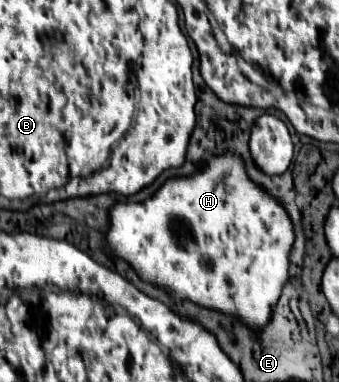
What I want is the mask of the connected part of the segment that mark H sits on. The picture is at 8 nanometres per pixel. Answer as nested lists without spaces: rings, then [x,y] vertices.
[[[238,155],[212,157],[200,173],[166,181],[154,197],[140,205],[118,203],[110,217],[112,227],[106,235],[110,243],[108,247],[112,247],[114,255],[126,259],[144,281],[164,287],[178,299],[238,315],[252,329],[270,321],[270,307],[278,301],[282,287],[288,281],[288,255],[294,243],[294,233],[284,207],[248,179]]]

